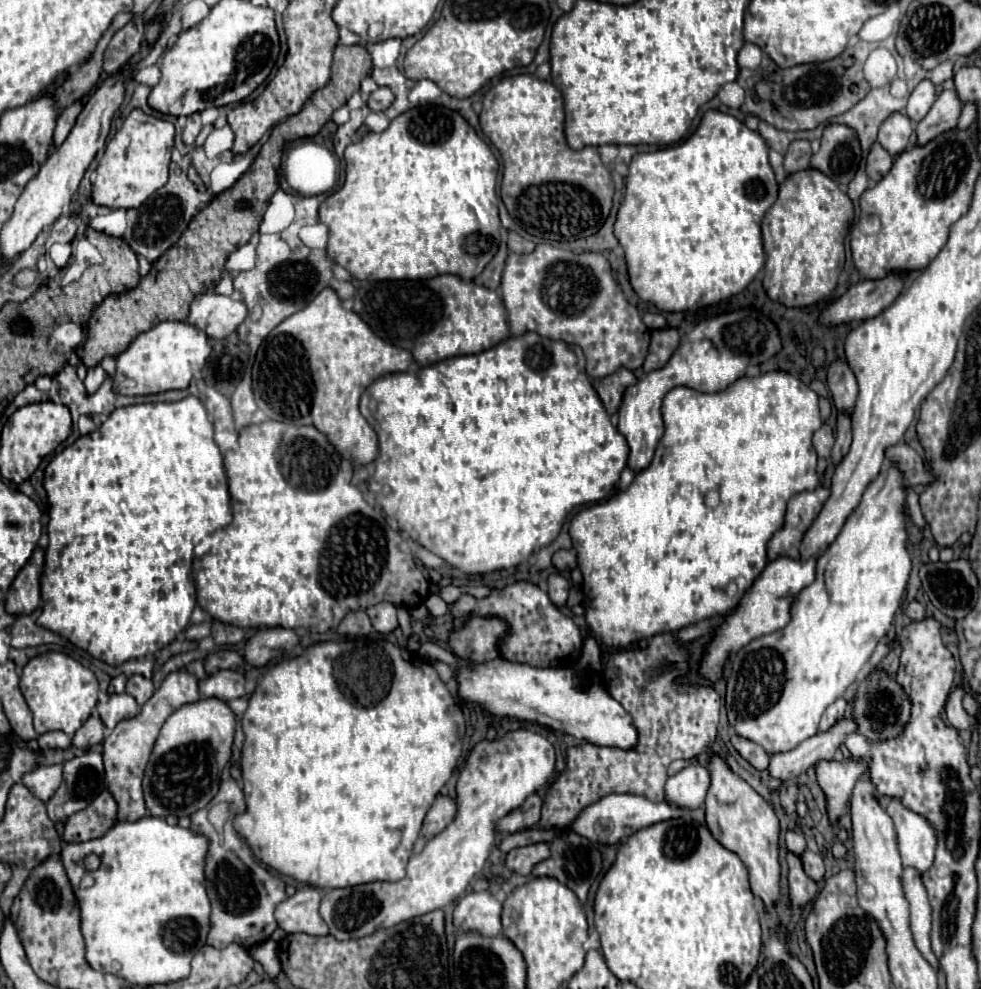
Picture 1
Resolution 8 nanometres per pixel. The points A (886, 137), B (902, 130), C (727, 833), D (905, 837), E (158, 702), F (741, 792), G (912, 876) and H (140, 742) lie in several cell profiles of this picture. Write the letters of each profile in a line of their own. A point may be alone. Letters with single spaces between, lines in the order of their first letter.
A B
C F
D
E H
G

